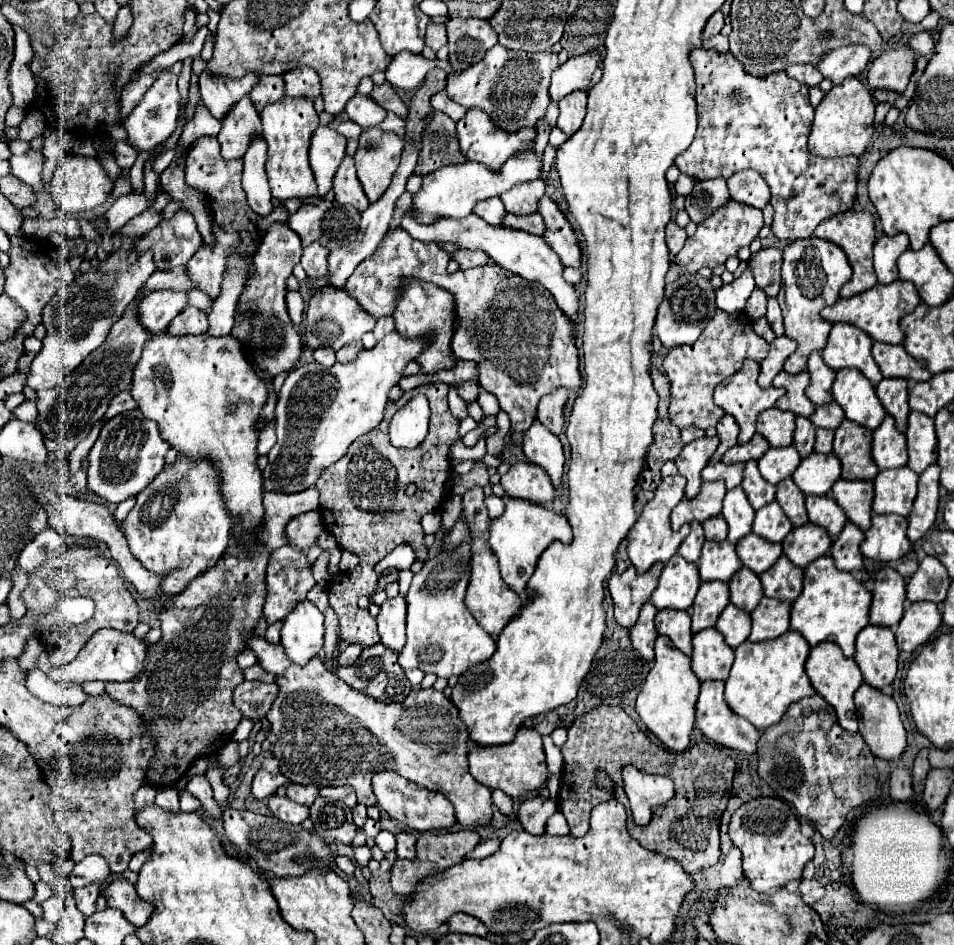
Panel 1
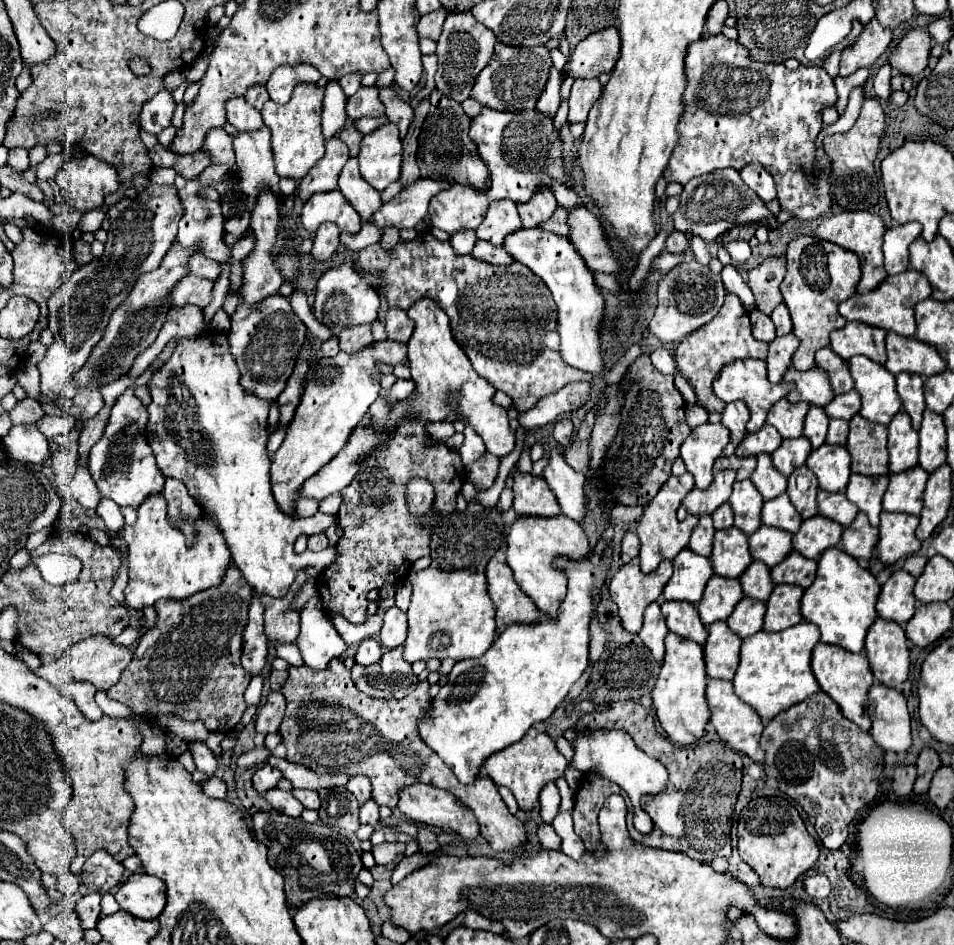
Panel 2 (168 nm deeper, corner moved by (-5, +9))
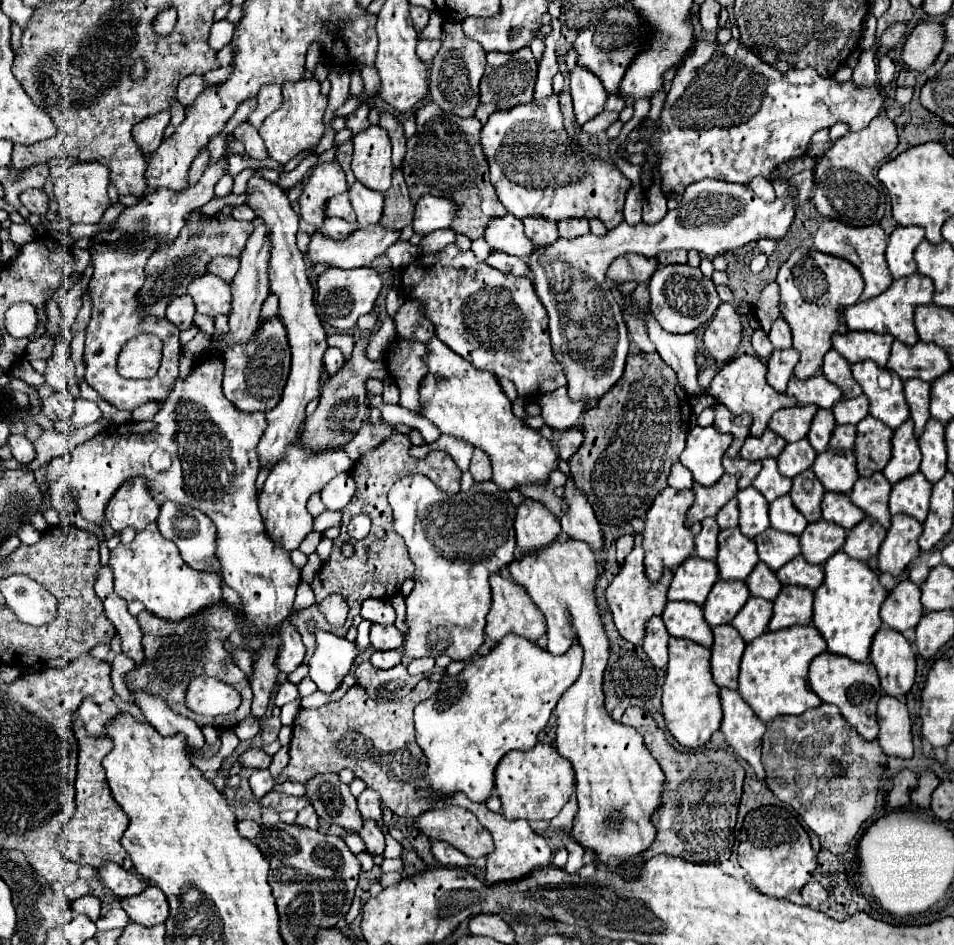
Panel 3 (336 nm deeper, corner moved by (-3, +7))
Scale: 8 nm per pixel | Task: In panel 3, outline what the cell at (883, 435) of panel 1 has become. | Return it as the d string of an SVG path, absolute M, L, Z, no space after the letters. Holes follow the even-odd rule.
M908 418L904 424L900 424L894 430L894 438L892 438L892 458L884 468L884 476L890 484L918 472L922 454L914 436L914 424Z

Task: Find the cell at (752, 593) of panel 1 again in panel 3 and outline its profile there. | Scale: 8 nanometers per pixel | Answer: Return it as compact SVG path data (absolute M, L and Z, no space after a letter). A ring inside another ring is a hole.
M758 562L756 568L752 570L752 574L746 578L746 584L750 588L752 596L760 596L764 600L774 600L782 588L782 584L776 578L776 572L770 570L764 562Z

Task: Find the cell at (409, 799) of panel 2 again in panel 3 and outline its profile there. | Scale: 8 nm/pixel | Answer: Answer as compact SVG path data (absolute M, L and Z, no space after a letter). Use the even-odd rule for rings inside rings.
M460 806L434 808L418 816L420 830L432 840L444 840L458 848L468 858L480 858L494 848L490 832L478 822L478 818Z

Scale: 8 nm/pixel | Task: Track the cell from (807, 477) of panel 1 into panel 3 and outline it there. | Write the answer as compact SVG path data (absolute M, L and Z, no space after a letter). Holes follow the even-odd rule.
M828 448L816 456L812 470L828 492L848 494L858 480L856 458L852 452L834 452Z

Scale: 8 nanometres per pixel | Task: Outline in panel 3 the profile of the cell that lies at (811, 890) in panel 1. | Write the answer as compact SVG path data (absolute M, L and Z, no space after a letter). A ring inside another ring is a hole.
M808 882L808 884L802 888L802 898L804 898L804 904L810 904L812 900L824 902L824 900L828 898L828 892L822 888L820 882Z

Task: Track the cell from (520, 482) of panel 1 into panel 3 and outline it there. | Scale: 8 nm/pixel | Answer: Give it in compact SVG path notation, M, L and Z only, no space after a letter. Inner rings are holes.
M524 498L524 502L516 510L514 518L514 530L516 530L516 544L522 552L538 550L550 542L556 540L556 536L562 532L558 518L538 504L538 500Z

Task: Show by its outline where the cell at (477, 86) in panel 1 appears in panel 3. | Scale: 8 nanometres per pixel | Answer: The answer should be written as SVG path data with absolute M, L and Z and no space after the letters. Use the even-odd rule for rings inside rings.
M522 48L516 52L508 52L508 54L506 52L488 52L486 72L480 82L480 102L494 104L496 110L510 110L518 104L532 102L536 72L538 72L538 60L534 58L530 48Z

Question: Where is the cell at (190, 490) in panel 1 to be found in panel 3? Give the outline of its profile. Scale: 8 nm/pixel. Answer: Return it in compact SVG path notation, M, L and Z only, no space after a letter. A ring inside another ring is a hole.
M150 524L150 528L142 530L136 534L136 538L130 544L118 544L112 552L110 552L110 568L114 572L114 592L124 598L126 602L134 602L140 600L148 612L178 622L190 614L196 614L198 610L216 604L222 598L222 576L218 572L200 572L190 568L182 558L178 548L174 546L174 542L162 538L158 524Z

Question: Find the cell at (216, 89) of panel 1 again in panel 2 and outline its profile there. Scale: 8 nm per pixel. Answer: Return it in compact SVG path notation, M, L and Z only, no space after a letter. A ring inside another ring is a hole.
M234 98L232 102L228 102L226 112L228 112L228 122L238 132L252 132L252 130L260 130L264 126L260 112L254 106L248 106L248 102L244 98Z

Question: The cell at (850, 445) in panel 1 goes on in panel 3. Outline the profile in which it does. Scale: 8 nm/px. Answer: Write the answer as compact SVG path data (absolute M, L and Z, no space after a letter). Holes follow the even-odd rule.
M872 416L860 420L856 428L858 434L854 442L854 456L858 474L872 476L874 472L882 472L890 460L892 428L888 428L886 424Z

